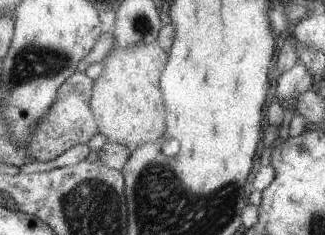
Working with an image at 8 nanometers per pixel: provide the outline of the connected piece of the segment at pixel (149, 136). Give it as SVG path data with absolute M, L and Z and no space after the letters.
M136 43L128 49L114 46L104 58L103 71L95 80L90 104L99 132L108 141L133 151L144 143L156 142L164 134L164 124L158 122L164 112L164 100L158 84L167 60L166 52L157 43Z

